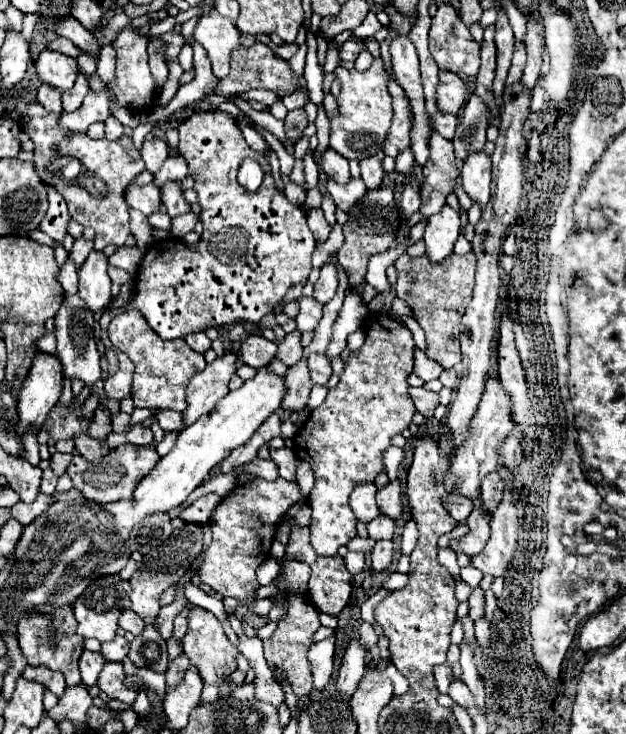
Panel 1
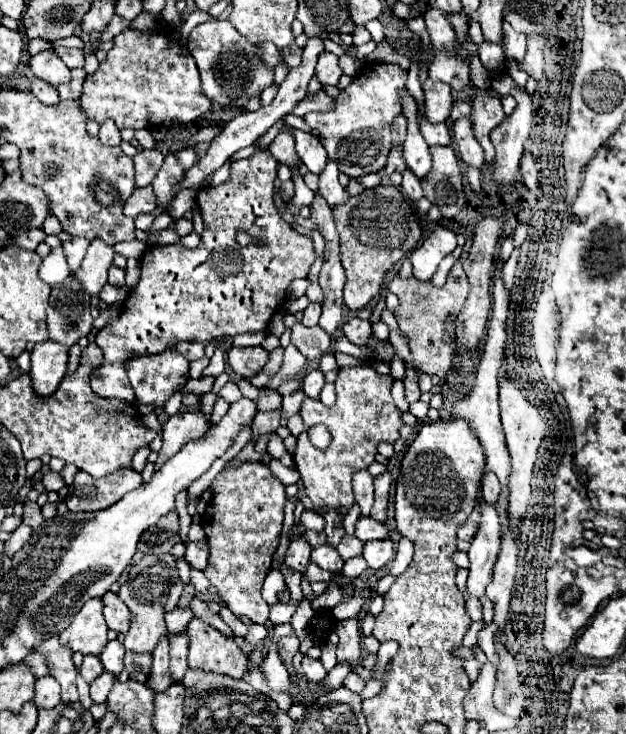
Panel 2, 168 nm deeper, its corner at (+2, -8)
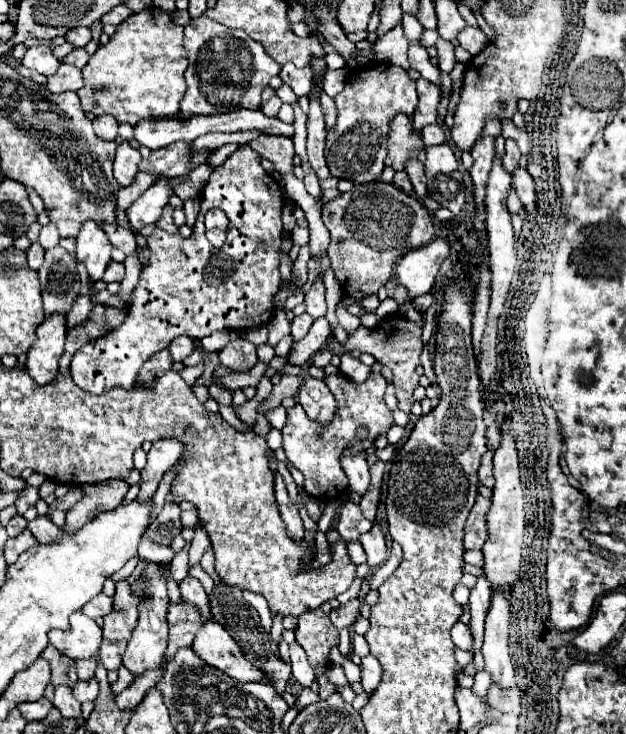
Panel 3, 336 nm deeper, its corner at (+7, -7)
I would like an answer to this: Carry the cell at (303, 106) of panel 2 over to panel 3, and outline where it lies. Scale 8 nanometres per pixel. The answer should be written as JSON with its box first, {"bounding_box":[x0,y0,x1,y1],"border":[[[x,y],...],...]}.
{"bounding_box":[320,91,336,129],"border":[[[324,91],[320,93],[320,107],[322,107],[324,119],[326,119],[326,127],[330,129],[336,123],[336,105],[334,105],[334,99],[328,97]]]}

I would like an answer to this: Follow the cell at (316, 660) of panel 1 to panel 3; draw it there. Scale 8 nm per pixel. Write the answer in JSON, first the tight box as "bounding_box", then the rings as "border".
{"bounding_box":[290,643,314,685],"border":[[[298,643],[290,645],[290,661],[292,661],[292,675],[296,677],[296,681],[302,685],[312,685],[314,669]]]}

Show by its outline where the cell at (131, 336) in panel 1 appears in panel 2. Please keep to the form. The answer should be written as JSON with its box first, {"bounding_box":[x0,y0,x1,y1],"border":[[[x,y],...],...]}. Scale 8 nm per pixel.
{"bounding_box":[127,348,189,406],"border":[[[171,348],[155,356],[135,356],[127,364],[127,374],[137,402],[163,406],[175,388],[189,380],[189,362]]]}

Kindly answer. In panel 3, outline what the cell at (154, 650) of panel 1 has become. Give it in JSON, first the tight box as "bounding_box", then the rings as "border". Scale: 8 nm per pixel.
{"bounding_box":[112,665,134,693],"border":[[[124,665],[120,667],[120,677],[118,677],[118,681],[116,683],[112,683],[112,691],[114,693],[120,693],[120,691],[124,691],[128,685],[132,685],[134,683],[134,675],[132,675],[132,671],[128,671]]]}

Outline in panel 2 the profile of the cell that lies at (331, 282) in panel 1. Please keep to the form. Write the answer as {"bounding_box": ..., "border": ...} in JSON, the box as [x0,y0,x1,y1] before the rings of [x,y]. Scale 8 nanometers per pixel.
{"bounding_box":[301,304,321,326],"border":[[[309,304],[305,308],[305,314],[303,314],[303,320],[301,324],[305,326],[315,326],[319,322],[319,316],[321,316],[321,306],[319,304]]]}

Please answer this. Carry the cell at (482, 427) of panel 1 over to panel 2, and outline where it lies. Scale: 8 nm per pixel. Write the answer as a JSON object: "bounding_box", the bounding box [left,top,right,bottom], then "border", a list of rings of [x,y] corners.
{"bounding_box":[467,496,501,598],"border":[[[481,496],[479,504],[483,508],[481,526],[469,550],[471,566],[467,580],[467,592],[475,598],[481,598],[485,594],[485,588],[493,576],[493,564],[497,562],[497,552],[501,550],[501,524],[497,512],[489,504],[485,504]]]}

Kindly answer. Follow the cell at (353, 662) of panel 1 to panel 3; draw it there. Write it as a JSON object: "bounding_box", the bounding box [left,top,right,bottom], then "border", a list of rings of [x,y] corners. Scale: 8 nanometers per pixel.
{"bounding_box":[330,599,360,631],"border":[[[354,599],[354,601],[342,605],[340,609],[332,609],[332,615],[330,617],[332,617],[332,625],[338,631],[342,631],[342,629],[352,627],[354,621],[358,619],[358,615],[360,615],[360,601]]]}

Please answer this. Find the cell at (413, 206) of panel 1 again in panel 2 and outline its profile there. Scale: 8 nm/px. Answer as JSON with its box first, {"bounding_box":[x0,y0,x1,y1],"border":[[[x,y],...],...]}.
{"bounding_box":[401,170,423,202],"border":[[[405,170],[405,172],[403,172],[401,188],[403,188],[405,196],[407,196],[409,200],[413,200],[413,202],[415,202],[415,200],[419,200],[419,198],[423,196],[421,182],[419,182],[419,178],[417,178],[417,176],[413,176],[413,172],[411,172],[411,170]]]}

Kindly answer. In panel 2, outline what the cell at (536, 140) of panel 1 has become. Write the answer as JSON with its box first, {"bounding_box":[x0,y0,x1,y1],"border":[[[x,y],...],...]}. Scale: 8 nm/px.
{"bounding_box":[521,152,539,190],"border":[[[525,152],[521,158],[521,176],[523,176],[523,184],[529,190],[533,190],[539,182],[539,170],[535,166],[535,158],[529,152]]]}

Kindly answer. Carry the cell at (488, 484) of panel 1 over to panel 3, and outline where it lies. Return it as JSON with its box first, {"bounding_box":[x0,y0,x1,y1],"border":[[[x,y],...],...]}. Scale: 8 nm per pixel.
{"bounding_box":[478,451,494,487],"border":[[[486,451],[482,457],[482,465],[478,469],[478,479],[482,485],[492,487],[494,485],[494,477],[492,477],[492,451]]]}

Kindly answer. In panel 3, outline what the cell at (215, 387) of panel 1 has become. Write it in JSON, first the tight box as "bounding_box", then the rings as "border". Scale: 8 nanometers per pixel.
{"bounding_box":[140,437,184,499],"border":[[[172,437],[158,439],[152,443],[152,449],[148,451],[148,463],[140,479],[140,499],[150,499],[156,493],[162,475],[180,459],[182,451],[184,443]]]}

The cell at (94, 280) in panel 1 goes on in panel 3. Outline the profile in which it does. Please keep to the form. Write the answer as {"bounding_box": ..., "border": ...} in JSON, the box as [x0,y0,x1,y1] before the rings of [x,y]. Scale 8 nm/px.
{"bounding_box":[76,223,112,281],"border":[[[84,223],[76,237],[76,259],[88,271],[90,281],[100,281],[110,261],[112,245],[106,233],[96,223]]]}

